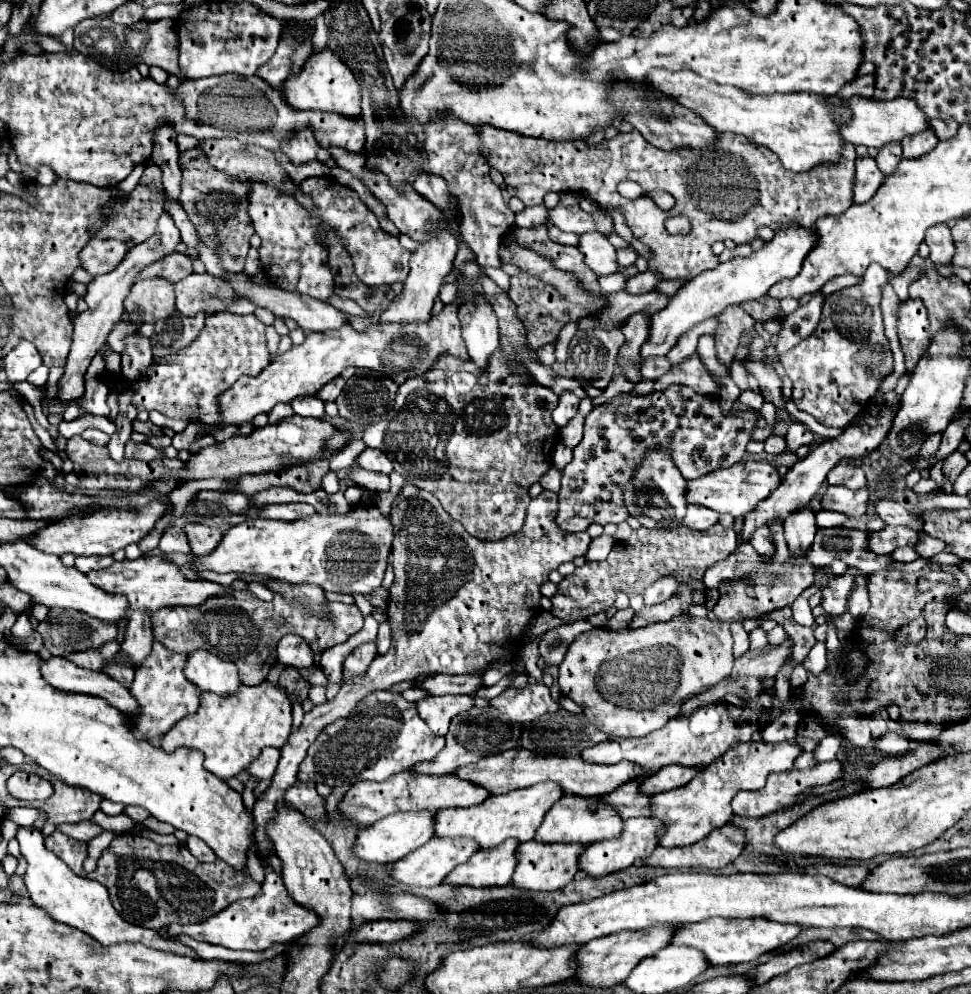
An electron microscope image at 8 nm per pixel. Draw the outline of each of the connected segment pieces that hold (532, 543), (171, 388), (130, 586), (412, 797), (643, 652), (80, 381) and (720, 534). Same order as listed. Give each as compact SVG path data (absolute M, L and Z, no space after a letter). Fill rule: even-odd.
M410 483L402 487L402 491L396 495L390 523L394 527L394 543L392 543L392 555L390 563L394 565L396 579L390 587L390 603L388 603L388 621L392 627L392 647L386 655L376 655L368 671L360 677L354 677L348 683L342 683L340 693L334 697L334 701L326 701L318 707L314 707L310 713L304 715L304 721L298 731L294 731L282 747L282 757L276 767L276 773L272 777L270 787L262 793L262 797L256 801L252 817L256 825L256 839L258 839L258 851L262 857L268 857L272 851L272 839L266 831L268 823L278 815L276 803L284 799L284 793L296 783L298 765L304 761L308 747L316 741L316 737L324 731L326 725L344 719L350 715L350 711L362 701L366 695L374 691L390 689L394 683L410 681L420 675L428 673L446 673L446 675L484 675L490 665L498 661L512 663L518 657L522 637L526 637L526 629L534 615L540 613L540 585L548 581L548 573L554 571L560 563L572 561L578 555L584 555L590 545L590 535L584 533L566 533L554 523L554 515L558 513L558 493L554 491L542 491L538 497L530 501L526 521L522 525L522 531L518 535L510 535L510 539L500 539L498 543L486 543L480 539L474 539L470 533L464 531L462 523L454 521L446 509L440 507L438 499L430 495L424 489L418 489Z
M214 313L206 317L206 325L200 335L186 349L178 351L166 361L156 361L152 371L140 383L134 383L132 403L138 411L160 411L166 417L190 419L216 423L218 407L216 395L226 389L226 385L238 375L258 375L270 363L270 353L266 349L266 325L254 315L232 315ZM232 365L236 373L224 377L226 367Z
M140 557L136 561L124 559L114 561L114 567L90 571L86 573L90 583L96 587L102 587L106 593L112 595L126 595L128 599L128 611L158 611L164 607L182 607L182 605L202 605L208 597L214 597L224 591L222 585L212 581L188 581L174 563L162 559L162 557Z
M402 771L398 775L392 775L390 779L382 783L374 781L362 781L354 783L338 803L338 811L356 823L358 827L368 827L386 815L394 815L398 811L442 811L450 807L472 807L482 803L488 797L486 789L476 787L474 783L456 779L454 775L438 775L438 777L428 777L428 775L410 775L410 771Z
M680 615L666 623L654 623L640 629L612 631L606 627L594 627L580 633L568 647L564 661L558 665L558 685L564 697L570 697L584 707L586 717L600 731L612 737L642 737L660 729L668 719L680 713L684 699L698 695L732 671L732 635L730 625L712 619L700 619L692 615Z
M164 213L160 219L158 219L158 229L156 233L146 239L144 243L132 247L126 257L122 259L122 263L106 273L106 275L100 275L96 277L92 283L88 283L88 293L84 297L84 301L88 303L88 309L84 313L80 313L76 319L74 319L74 337L72 337L72 347L70 347L70 353L68 353L68 359L66 359L66 373L60 381L60 393L58 393L58 401L74 401L78 397L84 395L84 373L92 361L92 357L98 353L98 349L102 347L102 343L106 343L108 339L108 333L114 329L114 325L122 319L122 313L124 313L124 297L130 293L136 277L142 273L144 267L148 267L150 263L156 263L158 259L164 259L166 255L174 253L178 243L180 243L180 231L174 227L174 221L168 213Z
M720 523L706 531L676 527L670 531L634 531L628 541L618 541L606 561L592 561L576 567L572 575L562 579L556 595L552 597L552 613L564 619L566 623L586 619L594 613L606 611L614 605L614 595L624 593L642 593L660 577L674 577L680 583L702 581L704 573L724 561L736 549L736 531L726 529Z

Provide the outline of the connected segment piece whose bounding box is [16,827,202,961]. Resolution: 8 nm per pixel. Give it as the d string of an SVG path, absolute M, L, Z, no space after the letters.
M18 827L16 839L20 843L22 855L28 861L28 869L24 873L24 883L26 883L26 889L30 893L30 899L38 907L46 909L56 921L66 923L70 927L76 927L80 931L86 931L90 937L94 937L104 947L118 945L118 943L144 943L144 945L152 945L156 949L166 949L164 945L170 945L172 953L190 957L194 961L202 961L196 955L194 949L190 949L188 945L184 945L180 941L166 939L162 935L162 931L150 931L146 927L138 927L138 925L132 925L132 923L124 921L118 915L118 911L112 907L106 887L102 887L98 881L90 881L90 879L80 877L74 871L70 871L70 867L58 855L50 853L44 847L44 837L42 837L40 829L36 829L36 827Z

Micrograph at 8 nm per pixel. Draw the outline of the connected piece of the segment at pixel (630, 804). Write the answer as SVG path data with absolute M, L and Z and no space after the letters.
M628 781L624 785L618 785L614 793L602 795L602 801L610 807L614 807L620 817L626 821L630 817L648 817L650 815L650 795L640 795L638 783Z

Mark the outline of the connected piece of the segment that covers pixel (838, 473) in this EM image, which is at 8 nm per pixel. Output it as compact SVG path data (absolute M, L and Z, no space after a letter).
M838 463L838 467L834 467L828 475L828 483L830 485L844 485L852 491L858 491L858 489L866 487L866 477L864 477L864 471L856 465Z

